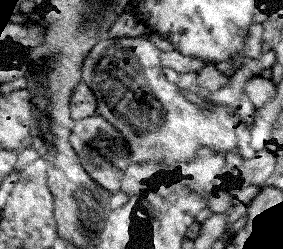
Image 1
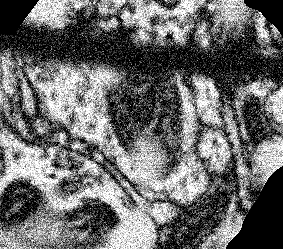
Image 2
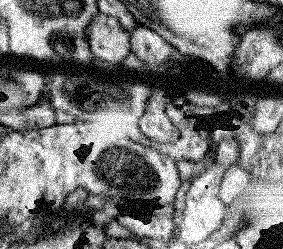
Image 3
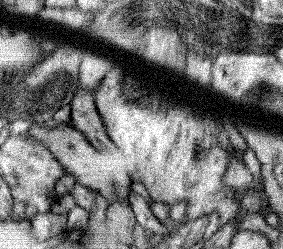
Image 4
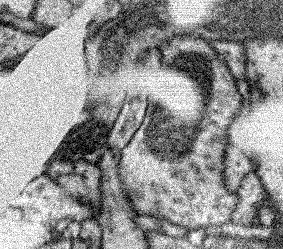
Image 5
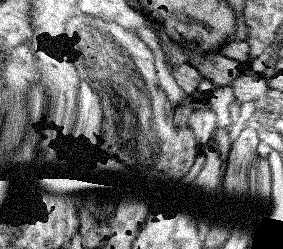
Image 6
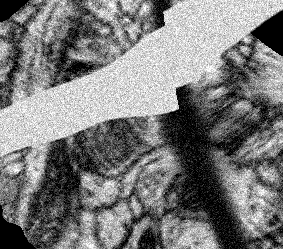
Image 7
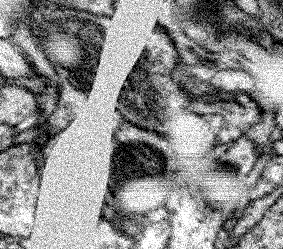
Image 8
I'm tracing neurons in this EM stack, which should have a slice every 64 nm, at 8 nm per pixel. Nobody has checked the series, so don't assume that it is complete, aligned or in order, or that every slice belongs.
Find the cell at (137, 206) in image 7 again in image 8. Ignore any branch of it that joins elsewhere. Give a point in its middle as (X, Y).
(25, 125)

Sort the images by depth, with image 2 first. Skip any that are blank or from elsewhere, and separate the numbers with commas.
2, 4, 5, 1, 6, 8, 3, 7

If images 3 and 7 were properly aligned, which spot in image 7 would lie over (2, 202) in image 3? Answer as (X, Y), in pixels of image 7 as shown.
(277, 206)

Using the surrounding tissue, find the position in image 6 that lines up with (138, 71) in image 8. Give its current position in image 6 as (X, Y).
(125, 66)

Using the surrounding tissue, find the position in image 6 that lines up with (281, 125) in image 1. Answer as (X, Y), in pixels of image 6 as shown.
(264, 106)

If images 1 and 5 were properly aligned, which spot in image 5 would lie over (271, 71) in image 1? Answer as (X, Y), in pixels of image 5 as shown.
(274, 226)

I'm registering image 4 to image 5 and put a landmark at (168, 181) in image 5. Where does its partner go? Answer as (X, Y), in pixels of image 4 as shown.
(159, 133)

